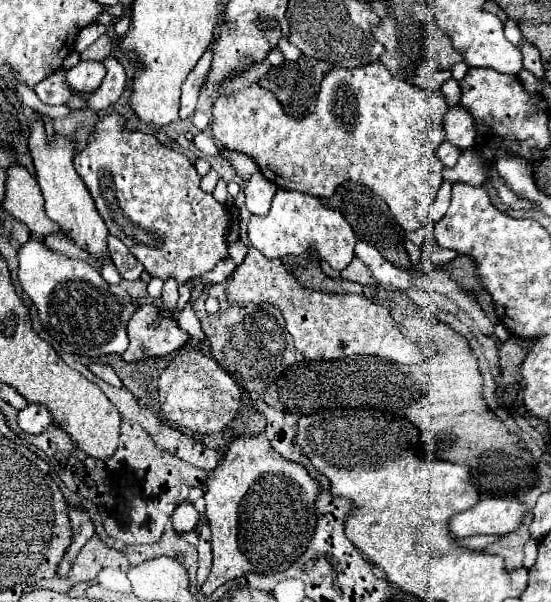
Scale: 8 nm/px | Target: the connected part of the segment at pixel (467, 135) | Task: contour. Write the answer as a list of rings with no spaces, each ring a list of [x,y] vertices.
[[[461,104],[453,106],[447,110],[445,118],[443,118],[443,126],[445,126],[445,140],[449,140],[451,144],[459,146],[459,148],[471,148],[475,144],[475,124],[473,124],[473,116],[469,116],[469,112],[465,112],[465,108],[461,108]]]

